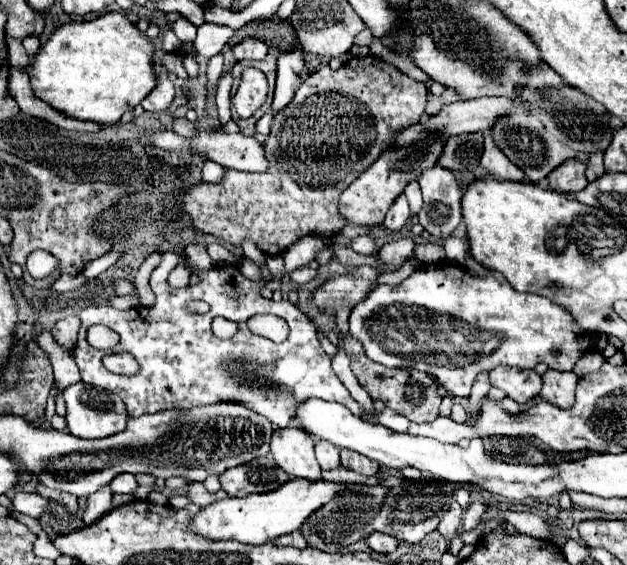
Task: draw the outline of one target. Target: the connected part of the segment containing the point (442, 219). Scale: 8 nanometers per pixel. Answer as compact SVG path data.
M434 166L418 176L424 206L418 214L420 224L434 238L446 238L462 222L462 188L448 168Z

